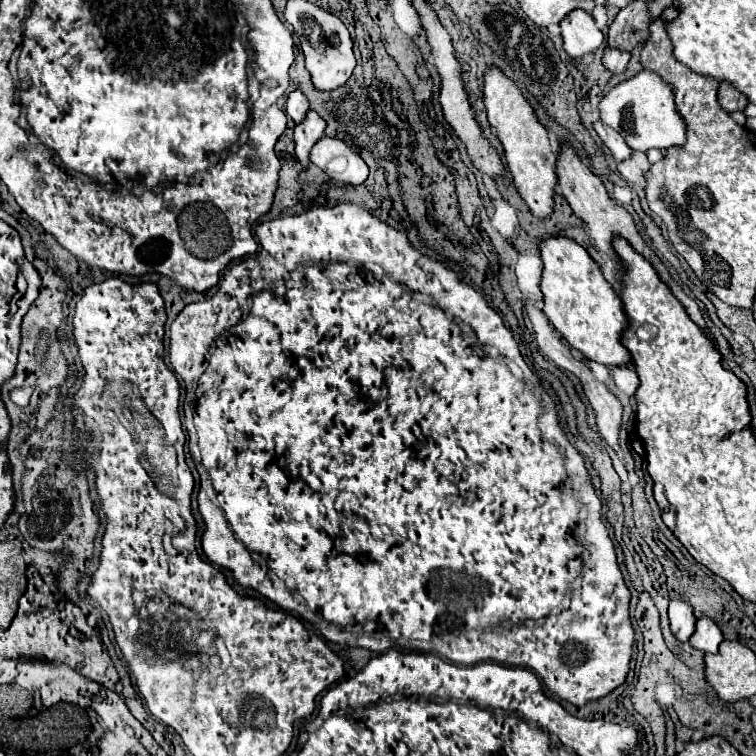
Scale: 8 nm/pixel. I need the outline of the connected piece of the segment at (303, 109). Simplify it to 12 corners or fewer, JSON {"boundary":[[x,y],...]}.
{"boundary":[[294,90],[286,100],[286,114],[298,124],[308,112],[308,98]]}

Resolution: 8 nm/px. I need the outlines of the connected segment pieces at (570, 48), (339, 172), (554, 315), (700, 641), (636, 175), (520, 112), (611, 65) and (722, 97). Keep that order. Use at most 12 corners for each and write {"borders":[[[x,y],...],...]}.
{"borders":[[[572,10],[560,22],[570,58],[594,52],[604,40],[594,18]],[[320,138],[310,162],[342,184],[368,178],[366,162],[338,138]],[[544,240],[542,310],[584,358],[628,366],[620,296],[578,242]],[[710,618],[696,622],[690,646],[716,654],[722,632]],[[644,152],[618,164],[630,184],[644,184],[650,162]],[[484,76],[488,122],[536,218],[554,210],[556,154],[516,84]],[[606,48],[604,64],[614,74],[624,72],[630,54]],[[730,82],[718,88],[718,104],[726,112],[744,110],[748,98]]]}

